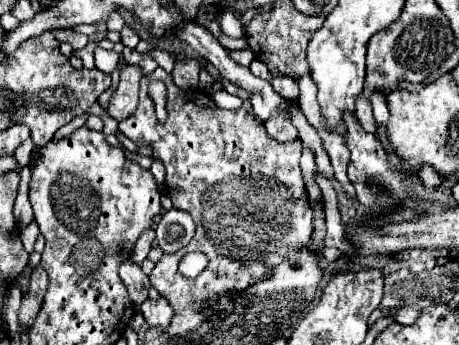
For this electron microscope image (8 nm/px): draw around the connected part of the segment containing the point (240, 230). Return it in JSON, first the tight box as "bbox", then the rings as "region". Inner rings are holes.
{"bbox":[118,68,314,312],"region":[[[156,68],[152,74],[140,80],[140,104],[138,110],[124,122],[118,124],[118,130],[130,138],[136,146],[152,146],[152,160],[160,160],[166,168],[166,190],[172,198],[174,208],[186,210],[192,220],[196,222],[196,232],[190,244],[172,256],[164,254],[152,274],[152,286],[164,296],[174,312],[188,312],[188,304],[192,298],[212,300],[228,288],[248,288],[252,280],[266,276],[268,266],[280,264],[280,260],[288,254],[288,248],[298,248],[300,244],[308,244],[314,232],[312,220],[314,212],[310,208],[310,200],[304,188],[304,178],[300,170],[300,154],[302,144],[300,140],[280,144],[266,134],[264,122],[260,122],[254,114],[246,112],[244,108],[226,110],[214,104],[208,94],[190,94],[190,90],[180,90],[168,72]],[[162,80],[168,88],[168,104],[166,104],[166,122],[158,122],[154,104],[148,96],[148,82]],[[200,250],[208,256],[206,270],[196,278],[184,278],[178,272],[178,262],[184,254]],[[250,260],[260,260],[260,264],[248,266]]]}

